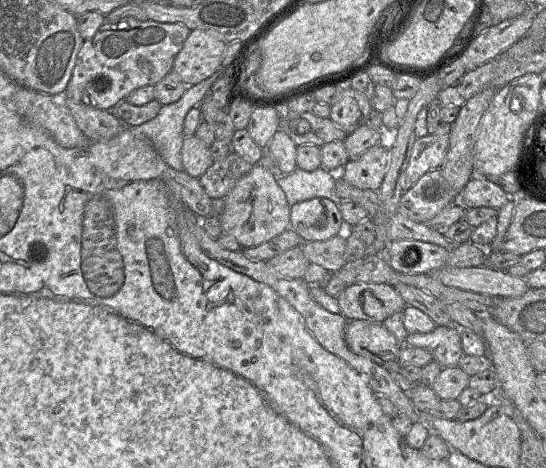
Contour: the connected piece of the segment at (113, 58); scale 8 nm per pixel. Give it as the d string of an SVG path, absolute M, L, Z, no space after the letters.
M129 17L116 24L105 21L92 38L84 41L78 53L71 79L63 93L63 98L66 102L111 110L124 101L134 90L146 85L155 85L171 72L174 59L182 49L190 31L188 27L179 22L161 23L152 20L140 22Z

